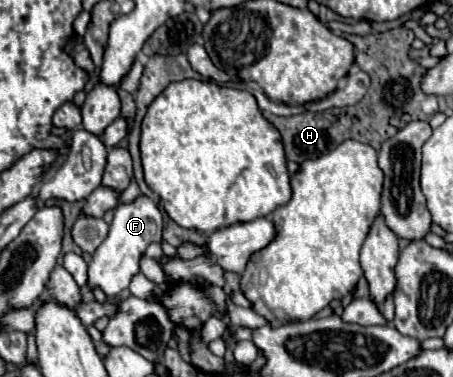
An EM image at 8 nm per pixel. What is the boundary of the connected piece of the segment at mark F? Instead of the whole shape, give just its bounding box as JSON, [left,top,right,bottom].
[88,195,162,297]

